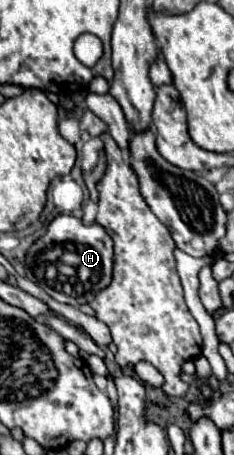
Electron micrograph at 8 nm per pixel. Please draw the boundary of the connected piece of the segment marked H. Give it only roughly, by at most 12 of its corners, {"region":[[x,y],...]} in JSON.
{"region":[[57,215],[29,247],[27,279],[77,307],[111,283],[113,241]]}

